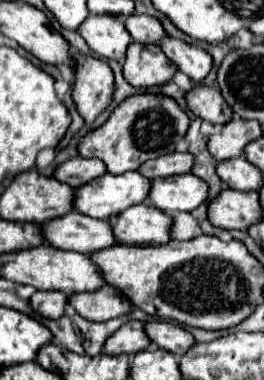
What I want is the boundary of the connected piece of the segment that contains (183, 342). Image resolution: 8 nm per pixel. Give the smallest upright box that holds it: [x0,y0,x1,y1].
[144,320,194,356]

